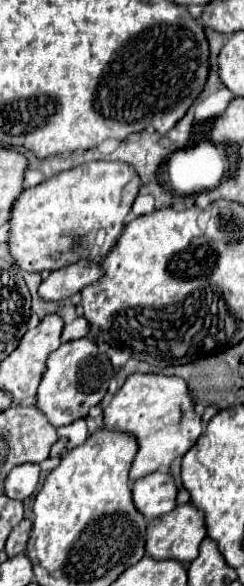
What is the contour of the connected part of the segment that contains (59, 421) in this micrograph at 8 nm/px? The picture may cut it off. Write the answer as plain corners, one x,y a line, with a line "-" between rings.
77,339
63,343
59,349
55,349
47,359
47,369
41,377
39,389
37,389
37,409
49,419
53,427
63,427
73,423
75,419
87,417
89,409
95,407
107,387
109,387
109,375
113,367
107,359
107,355
101,355
97,345
91,339

